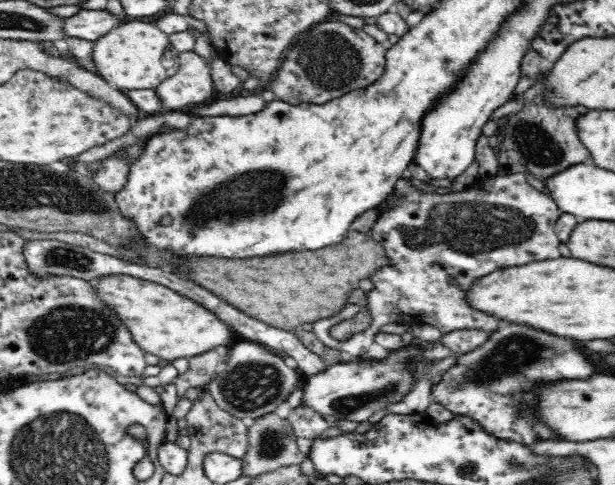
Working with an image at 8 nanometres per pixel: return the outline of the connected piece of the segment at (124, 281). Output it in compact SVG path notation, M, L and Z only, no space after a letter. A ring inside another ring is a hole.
M126 274L106 276L89 281L96 296L112 306L112 310L120 316L132 339L142 348L144 354L150 352L160 357L163 363L175 358L190 358L211 351L216 346L231 345L234 340L232 332L226 324L222 324L214 314L210 314L200 304L172 292L166 286L158 286L154 282L146 282L140 278L130 278Z

